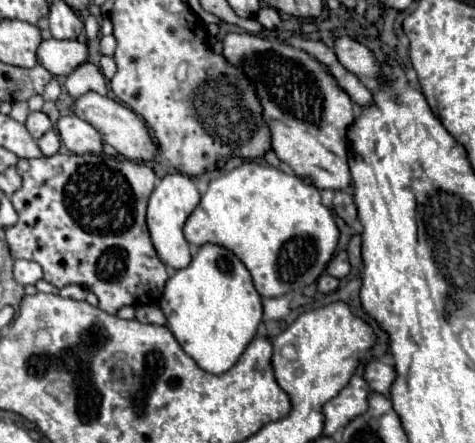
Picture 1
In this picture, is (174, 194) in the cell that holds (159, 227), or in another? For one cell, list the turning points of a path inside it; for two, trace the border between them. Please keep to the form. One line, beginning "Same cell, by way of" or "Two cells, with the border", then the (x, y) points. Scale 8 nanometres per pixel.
Same cell, by way of (160, 228)

